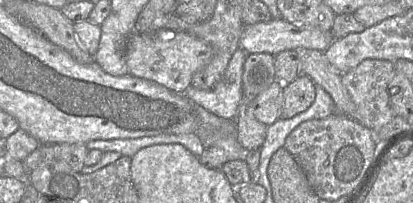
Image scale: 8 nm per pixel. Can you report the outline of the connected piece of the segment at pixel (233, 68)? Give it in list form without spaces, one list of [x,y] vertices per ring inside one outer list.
[[[239,47],[231,57],[223,78],[213,89],[204,91],[190,85],[184,91],[185,97],[220,118],[233,120],[242,100],[242,74],[248,55]]]

